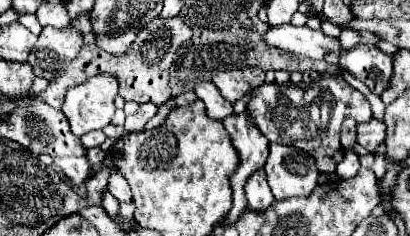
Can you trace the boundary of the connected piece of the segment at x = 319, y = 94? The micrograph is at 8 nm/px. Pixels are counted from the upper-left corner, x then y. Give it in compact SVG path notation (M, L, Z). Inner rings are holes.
M320 74L312 84L262 84L254 90L248 114L252 124L260 128L270 142L296 146L312 154L318 170L332 174L344 158L344 150L340 146L342 122L346 118L368 122L372 110L366 96L352 88L344 78L336 78L336 74Z

